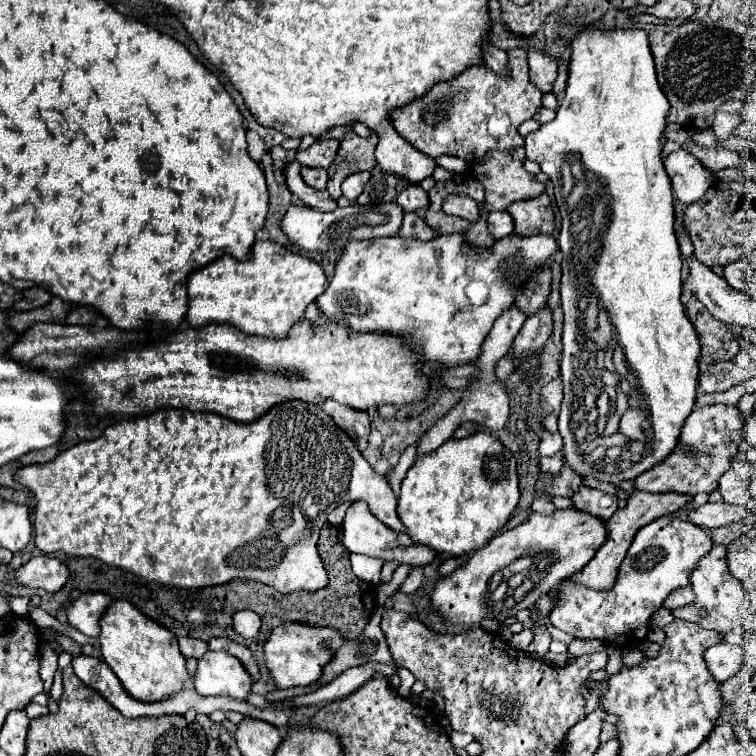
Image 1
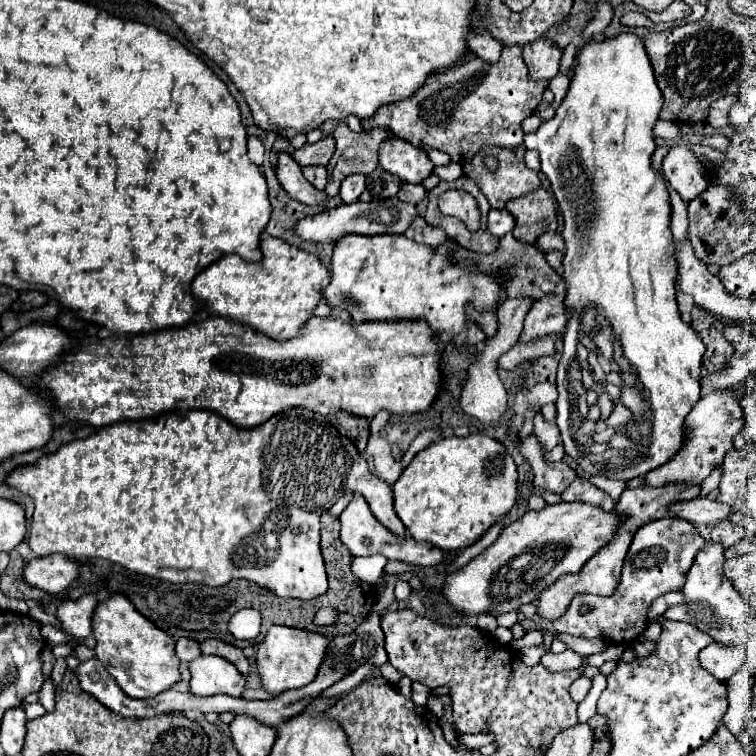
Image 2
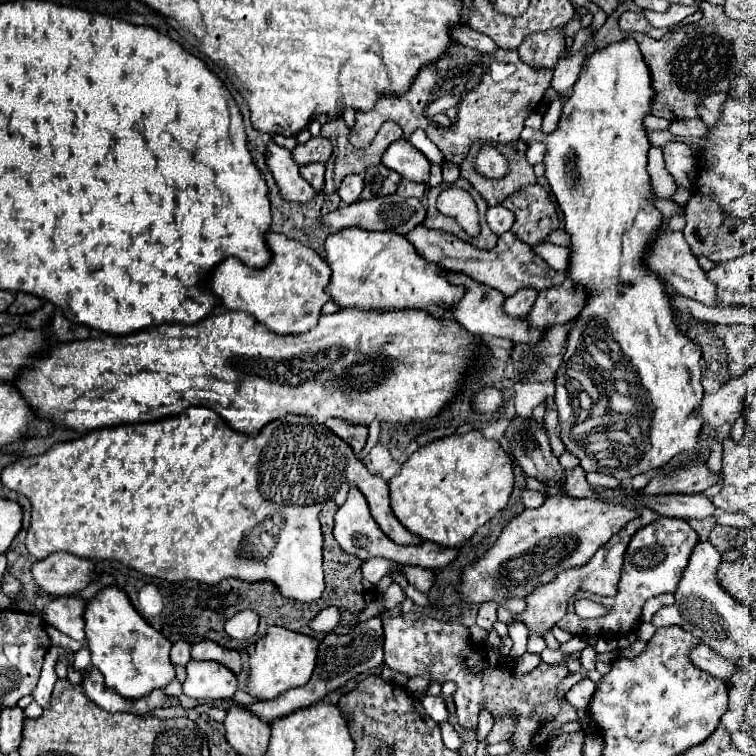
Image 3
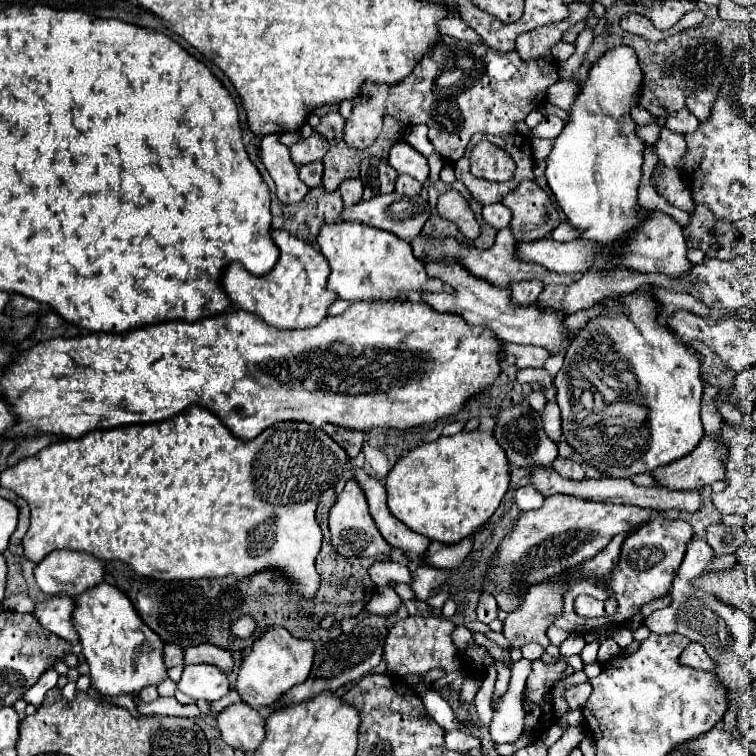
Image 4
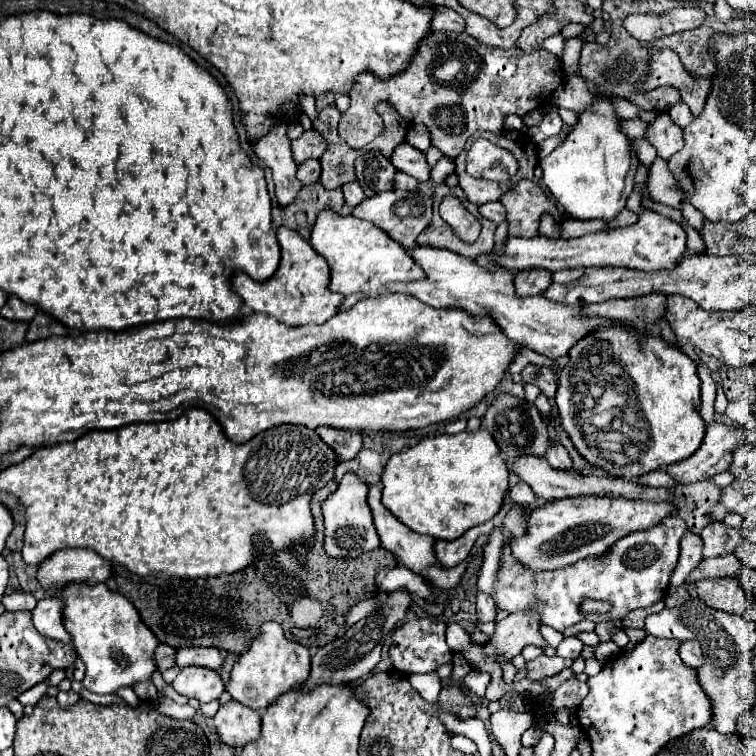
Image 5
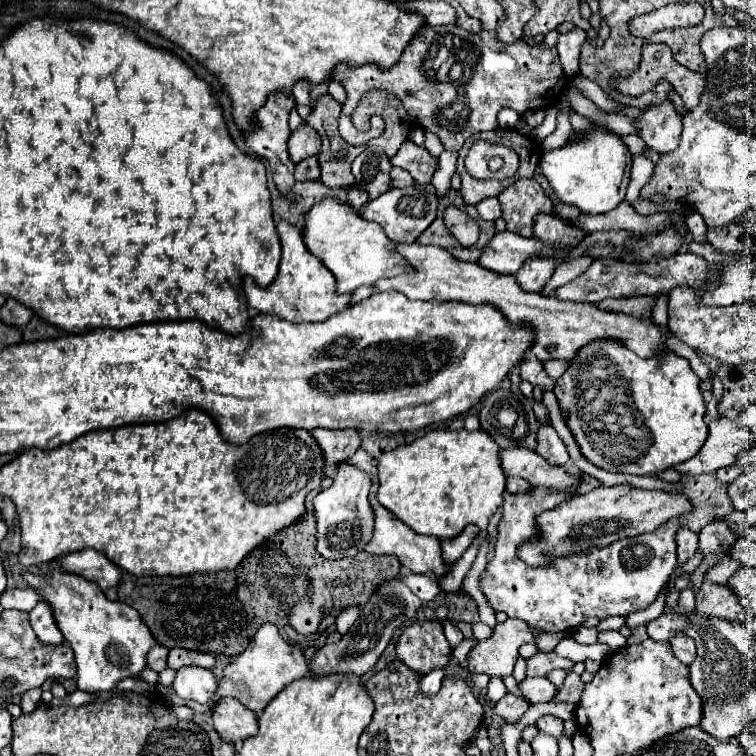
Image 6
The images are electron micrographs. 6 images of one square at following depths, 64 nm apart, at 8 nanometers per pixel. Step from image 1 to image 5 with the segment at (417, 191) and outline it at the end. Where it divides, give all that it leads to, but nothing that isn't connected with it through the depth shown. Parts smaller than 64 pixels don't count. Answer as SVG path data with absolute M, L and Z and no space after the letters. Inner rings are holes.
M398 172L396 178L394 178L394 188L398 188L398 190L416 190L418 182L412 176L408 176L404 172Z

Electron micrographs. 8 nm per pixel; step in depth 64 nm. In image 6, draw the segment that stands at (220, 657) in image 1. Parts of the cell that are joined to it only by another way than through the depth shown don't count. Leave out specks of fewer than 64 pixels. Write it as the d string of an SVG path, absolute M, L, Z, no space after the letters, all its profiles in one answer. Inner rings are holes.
M186 666L178 670L172 688L182 700L196 700L200 704L208 704L218 690L218 680L212 670Z

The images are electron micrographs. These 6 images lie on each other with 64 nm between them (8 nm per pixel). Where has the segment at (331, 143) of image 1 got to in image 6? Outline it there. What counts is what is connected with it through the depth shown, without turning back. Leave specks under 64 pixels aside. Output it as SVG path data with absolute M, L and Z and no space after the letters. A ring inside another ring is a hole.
M302 124L294 134L290 134L288 146L290 146L292 162L298 164L300 160L308 156L316 156L322 148L322 140L320 140L320 134L312 126Z

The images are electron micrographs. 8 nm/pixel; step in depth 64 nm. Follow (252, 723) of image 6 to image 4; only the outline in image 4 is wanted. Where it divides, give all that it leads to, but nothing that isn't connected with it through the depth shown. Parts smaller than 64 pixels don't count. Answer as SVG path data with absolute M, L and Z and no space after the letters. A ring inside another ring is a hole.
M232 704L224 708L218 716L218 728L222 740L240 752L254 752L256 746L264 742L266 728L264 728L262 712L250 708L248 704Z

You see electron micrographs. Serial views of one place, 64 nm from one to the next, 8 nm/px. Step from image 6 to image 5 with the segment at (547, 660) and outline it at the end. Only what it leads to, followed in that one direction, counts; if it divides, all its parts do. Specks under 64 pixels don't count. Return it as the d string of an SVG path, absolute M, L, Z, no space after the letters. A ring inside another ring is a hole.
M542 654L540 658L528 661L527 665L527 677L530 680L534 680L534 682L538 682L538 680L550 678L550 676L554 676L556 672L560 672L560 670L572 666L572 662L570 662L570 660L564 660L564 658L558 658L558 656L548 658L548 656Z

